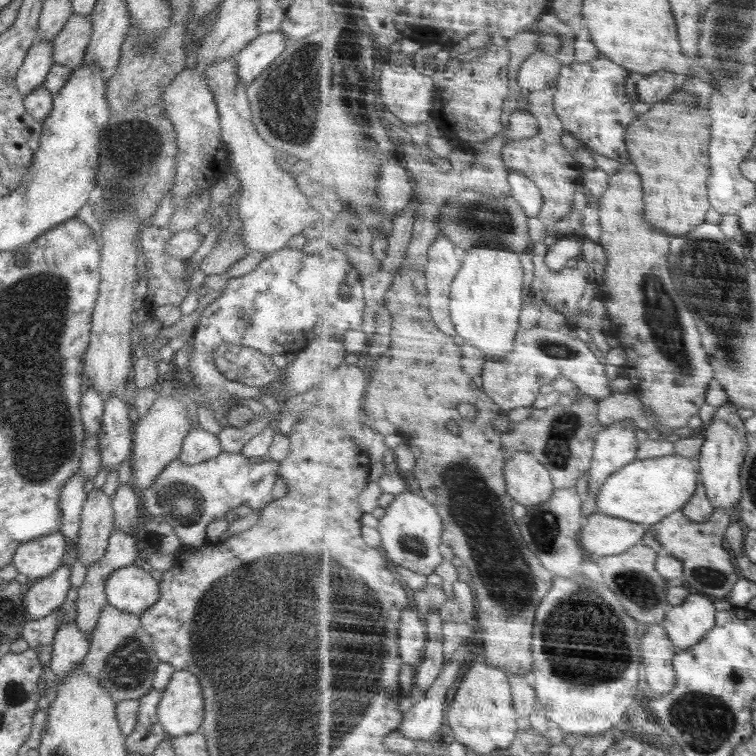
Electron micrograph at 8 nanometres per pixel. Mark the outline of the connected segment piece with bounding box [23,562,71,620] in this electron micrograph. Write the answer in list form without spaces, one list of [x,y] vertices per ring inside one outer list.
[[[63,562],[54,572],[25,588],[24,604],[32,619],[48,616],[66,600],[66,594],[71,588],[70,569]]]

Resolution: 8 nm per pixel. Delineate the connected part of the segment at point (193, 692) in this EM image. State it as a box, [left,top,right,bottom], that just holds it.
[157,669,204,737]

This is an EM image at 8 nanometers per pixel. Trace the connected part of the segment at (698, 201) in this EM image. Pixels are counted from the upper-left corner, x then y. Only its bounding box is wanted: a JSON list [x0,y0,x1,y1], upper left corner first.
[627,84,713,236]

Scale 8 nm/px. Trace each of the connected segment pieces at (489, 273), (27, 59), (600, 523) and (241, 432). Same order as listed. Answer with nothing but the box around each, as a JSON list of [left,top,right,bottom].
[[452,245,525,359],[14,39,53,98],[581,512,651,557],[216,415,269,454]]

